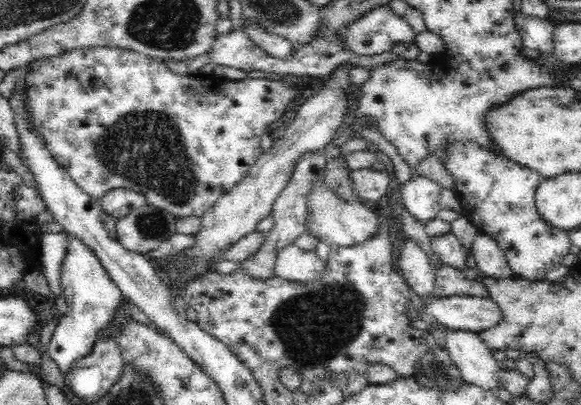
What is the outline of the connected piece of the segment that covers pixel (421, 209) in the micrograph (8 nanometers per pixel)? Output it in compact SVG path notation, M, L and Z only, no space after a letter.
M412 177L401 189L403 207L413 215L421 225L429 223L438 217L442 210L439 204L439 194L442 190L436 181L427 177Z

